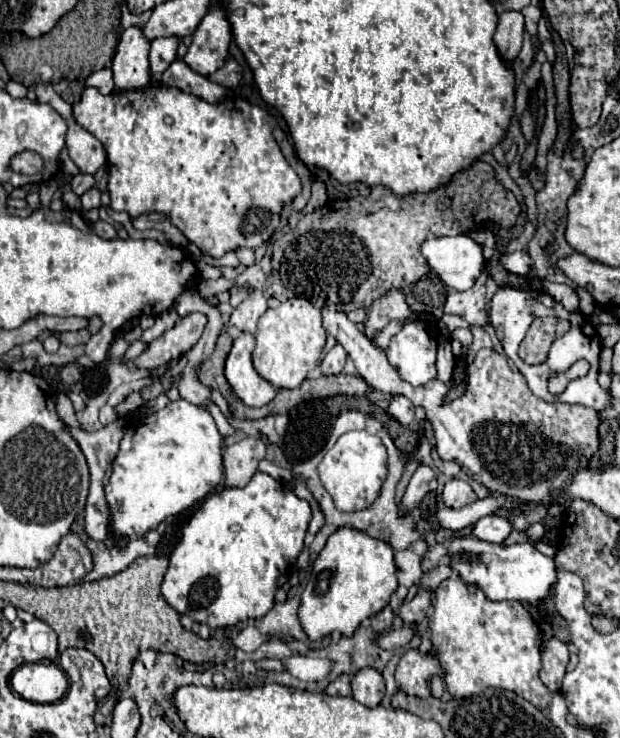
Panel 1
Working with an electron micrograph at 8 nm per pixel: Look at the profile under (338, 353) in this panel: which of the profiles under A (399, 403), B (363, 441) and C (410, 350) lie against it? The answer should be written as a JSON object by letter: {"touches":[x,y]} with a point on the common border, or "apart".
{"A":"apart","B":"apart","C":"apart"}

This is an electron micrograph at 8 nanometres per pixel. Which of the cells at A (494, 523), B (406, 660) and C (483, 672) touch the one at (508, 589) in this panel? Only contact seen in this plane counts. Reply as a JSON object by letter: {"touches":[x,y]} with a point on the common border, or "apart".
{"A":{"touches":[483,539]},"B":"apart","C":{"touches":[484,594]}}

